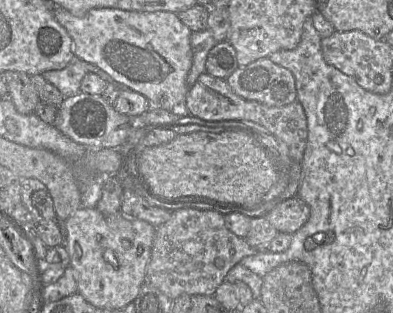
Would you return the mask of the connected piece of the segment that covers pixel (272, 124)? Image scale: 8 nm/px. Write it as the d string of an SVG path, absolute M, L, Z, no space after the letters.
M202 73L196 82L189 86L185 108L189 115L206 121L247 120L258 123L286 146L292 160L299 163L303 160L307 146L308 126L304 108L298 100L285 106L266 106L237 95L225 79Z

